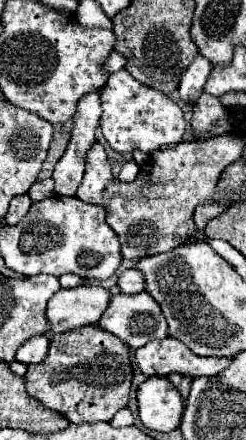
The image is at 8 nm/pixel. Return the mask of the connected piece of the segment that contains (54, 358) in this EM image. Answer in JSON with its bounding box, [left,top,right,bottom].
[26,325,132,423]

